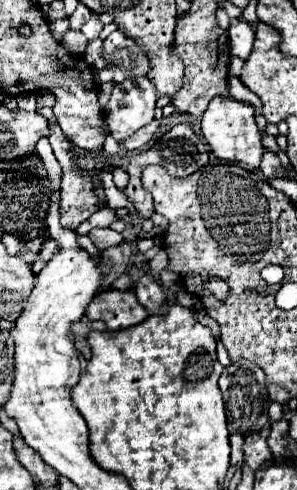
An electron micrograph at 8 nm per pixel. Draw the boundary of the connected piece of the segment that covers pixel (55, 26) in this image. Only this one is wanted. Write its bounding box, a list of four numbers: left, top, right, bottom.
[49,19,70,42]

